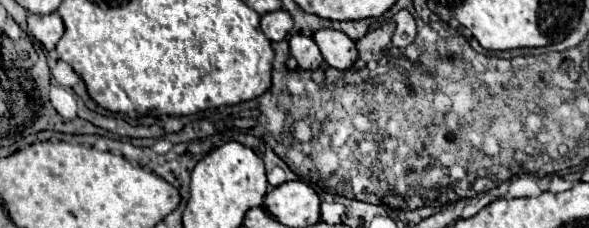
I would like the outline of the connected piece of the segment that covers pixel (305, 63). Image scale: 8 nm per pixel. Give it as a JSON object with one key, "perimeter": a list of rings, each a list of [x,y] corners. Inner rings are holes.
{"perimeter":[[[306,35],[290,37],[290,55],[296,59],[298,69],[304,69],[304,71],[314,71],[324,61],[314,39],[306,37]]]}

